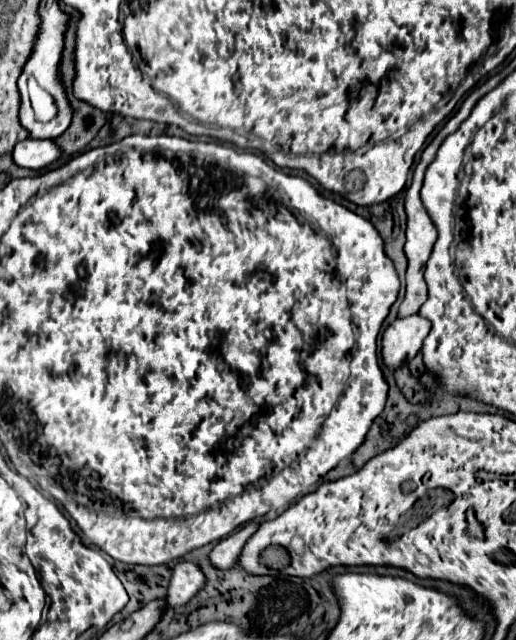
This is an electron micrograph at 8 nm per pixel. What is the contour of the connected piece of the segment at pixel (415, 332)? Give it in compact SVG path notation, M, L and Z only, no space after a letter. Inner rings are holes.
M418 313L392 321L382 335L382 357L388 367L408 363L420 349L430 333L430 321Z

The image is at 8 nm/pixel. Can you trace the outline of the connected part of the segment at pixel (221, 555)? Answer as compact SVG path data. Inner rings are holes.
M248 523L246 527L242 527L240 531L232 533L230 537L218 541L210 553L210 563L222 571L232 569L234 563L238 561L238 555L246 543L246 539L258 529L258 523Z

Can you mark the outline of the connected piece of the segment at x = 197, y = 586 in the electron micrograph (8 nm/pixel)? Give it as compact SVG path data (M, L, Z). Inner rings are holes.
M178 563L174 567L168 595L166 595L166 607L180 607L188 603L200 589L204 587L204 575L198 565L194 563Z

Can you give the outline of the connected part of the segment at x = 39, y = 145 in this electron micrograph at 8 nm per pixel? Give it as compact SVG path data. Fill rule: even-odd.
M24 139L14 145L12 159L18 167L26 169L42 169L56 161L62 153L58 147L54 147L54 141L36 141L36 139Z

